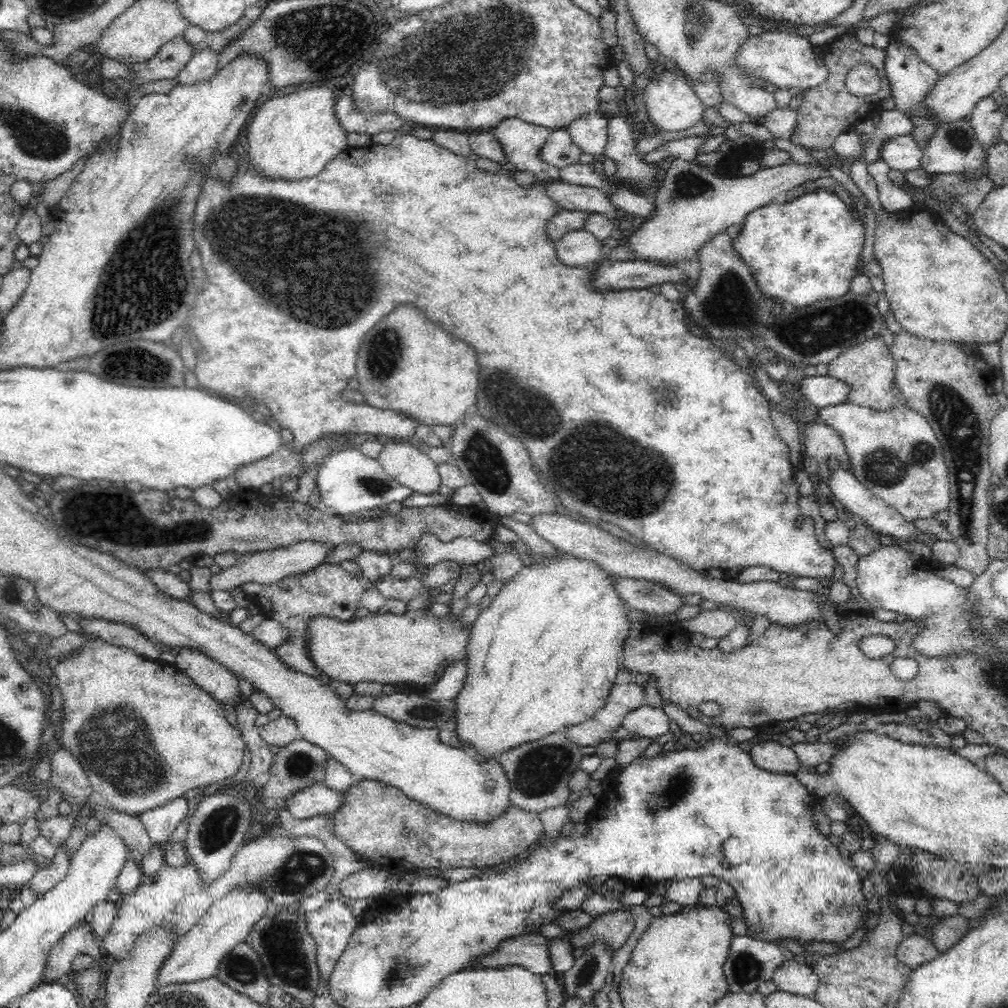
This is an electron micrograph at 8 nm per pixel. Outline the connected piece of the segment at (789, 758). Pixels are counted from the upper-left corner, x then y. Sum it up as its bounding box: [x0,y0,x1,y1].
[750,741,800,775]

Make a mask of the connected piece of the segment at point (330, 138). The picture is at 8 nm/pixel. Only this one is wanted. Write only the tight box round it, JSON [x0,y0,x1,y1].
[245,86,347,180]

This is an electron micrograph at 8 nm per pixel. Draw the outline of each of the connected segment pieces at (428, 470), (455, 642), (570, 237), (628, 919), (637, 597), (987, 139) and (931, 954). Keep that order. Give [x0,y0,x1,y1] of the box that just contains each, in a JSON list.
[[378,442,441,492],[309,608,468,696],[555,228,601,269],[567,911,634,950],[610,575,684,615],[968,96,1004,150],[896,934,939,971]]

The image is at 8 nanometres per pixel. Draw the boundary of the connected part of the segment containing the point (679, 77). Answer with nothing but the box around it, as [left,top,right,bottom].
[643,70,704,132]

